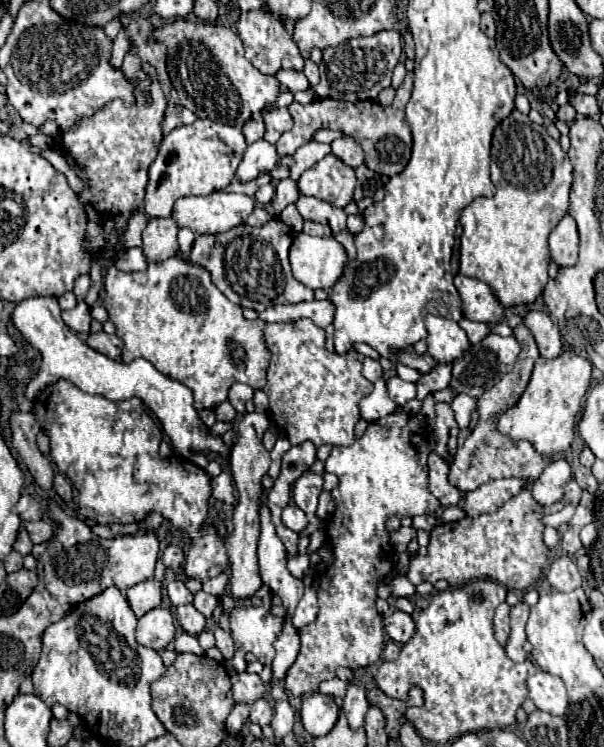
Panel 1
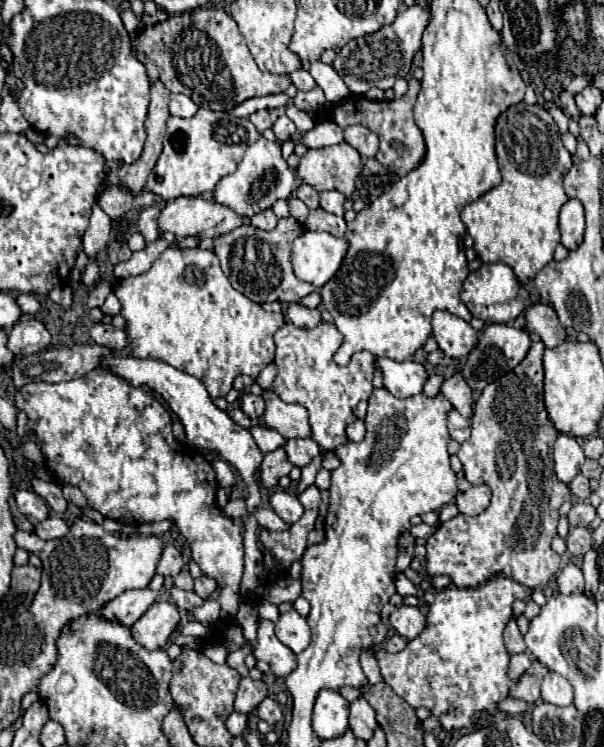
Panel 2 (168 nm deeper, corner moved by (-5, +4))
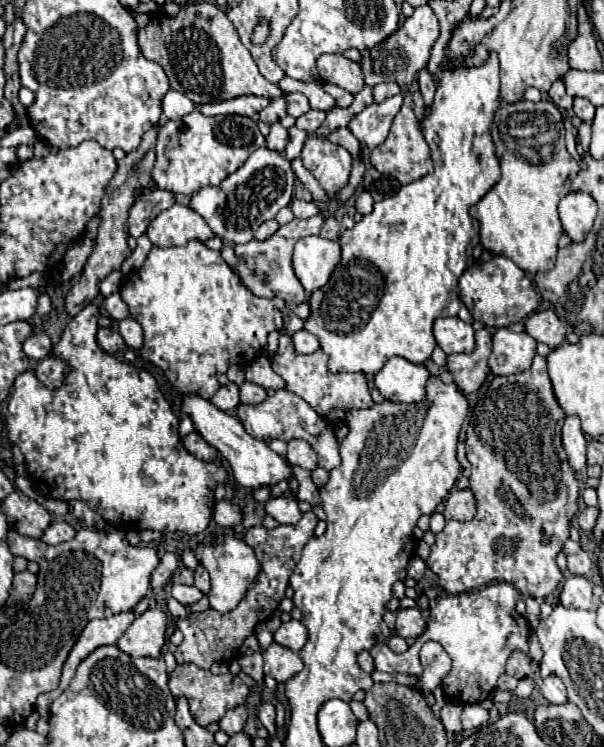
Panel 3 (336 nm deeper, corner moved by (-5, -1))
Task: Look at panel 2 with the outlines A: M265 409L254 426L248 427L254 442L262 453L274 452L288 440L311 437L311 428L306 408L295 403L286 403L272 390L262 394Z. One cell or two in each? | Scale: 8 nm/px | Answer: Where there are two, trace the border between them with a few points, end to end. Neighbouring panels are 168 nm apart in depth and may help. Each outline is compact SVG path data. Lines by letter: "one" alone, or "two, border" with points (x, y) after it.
A: two, border (254, 426), (260, 424), (264, 427), (272, 427), (286, 441)

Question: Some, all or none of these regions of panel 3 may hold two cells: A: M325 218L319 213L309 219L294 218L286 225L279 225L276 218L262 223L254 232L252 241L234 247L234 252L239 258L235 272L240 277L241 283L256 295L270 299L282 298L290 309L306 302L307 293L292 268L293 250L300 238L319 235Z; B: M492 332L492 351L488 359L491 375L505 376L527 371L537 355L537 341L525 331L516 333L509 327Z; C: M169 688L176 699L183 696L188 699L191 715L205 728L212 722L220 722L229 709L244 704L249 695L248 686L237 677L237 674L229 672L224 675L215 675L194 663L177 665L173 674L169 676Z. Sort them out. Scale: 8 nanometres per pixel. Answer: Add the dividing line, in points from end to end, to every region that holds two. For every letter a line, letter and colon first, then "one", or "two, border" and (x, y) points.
A: two, border (281, 225), (267, 238), (263, 240), (253, 239)
B: one
C: one

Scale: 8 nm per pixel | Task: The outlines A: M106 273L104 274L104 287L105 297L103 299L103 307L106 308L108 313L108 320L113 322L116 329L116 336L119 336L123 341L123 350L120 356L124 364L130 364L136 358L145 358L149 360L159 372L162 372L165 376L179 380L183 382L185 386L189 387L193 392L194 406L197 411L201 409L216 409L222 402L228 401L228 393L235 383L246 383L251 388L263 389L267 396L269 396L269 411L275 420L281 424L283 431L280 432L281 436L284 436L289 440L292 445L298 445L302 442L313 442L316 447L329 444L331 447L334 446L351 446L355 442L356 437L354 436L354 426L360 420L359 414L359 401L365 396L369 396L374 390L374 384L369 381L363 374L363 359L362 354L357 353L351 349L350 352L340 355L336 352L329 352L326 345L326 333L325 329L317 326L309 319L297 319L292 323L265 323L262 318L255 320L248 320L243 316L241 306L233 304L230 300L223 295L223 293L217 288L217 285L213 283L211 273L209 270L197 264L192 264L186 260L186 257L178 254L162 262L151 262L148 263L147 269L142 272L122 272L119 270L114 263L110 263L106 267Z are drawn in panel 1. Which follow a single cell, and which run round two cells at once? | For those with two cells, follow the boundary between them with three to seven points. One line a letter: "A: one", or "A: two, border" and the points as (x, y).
A: two, border (266, 323), (263, 328), (263, 335), (270, 357), (265, 372), (265, 383), (262, 388)

